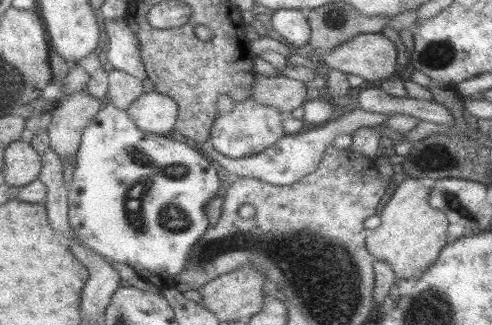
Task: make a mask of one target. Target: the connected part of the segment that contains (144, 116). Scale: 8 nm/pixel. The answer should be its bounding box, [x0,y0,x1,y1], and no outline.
[128,93,178,136]

